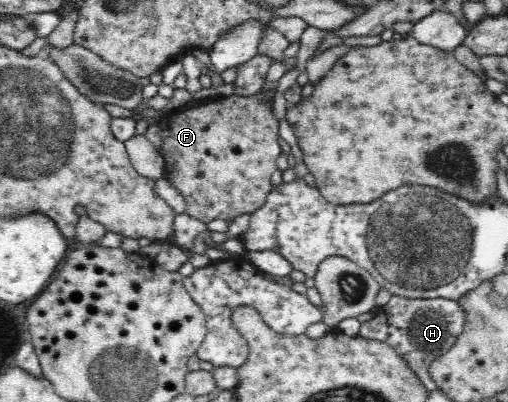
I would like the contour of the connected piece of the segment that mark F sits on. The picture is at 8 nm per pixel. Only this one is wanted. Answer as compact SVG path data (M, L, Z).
M259 90L250 96L234 93L219 101L187 107L179 113L173 111L160 122L162 144L158 150L165 160L165 177L183 195L186 201L185 214L207 224L215 219L233 221L238 215L252 214L263 207L272 190L271 175L278 169L277 158L282 154L277 142L280 121L272 111L273 100L263 100Z

